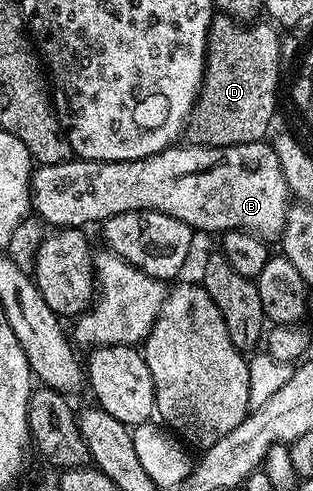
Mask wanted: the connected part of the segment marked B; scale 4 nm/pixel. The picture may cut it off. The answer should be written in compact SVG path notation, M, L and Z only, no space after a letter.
M261 141L259 143L243 143L233 147L202 147L199 145L187 145L180 147L173 145L167 147L164 151L154 153L150 157L142 157L134 161L118 161L117 163L95 163L89 159L77 159L75 157L67 159L64 163L55 163L54 165L40 165L32 173L32 211L40 214L48 223L53 223L53 228L61 227L79 227L87 228L87 223L103 224L104 220L114 217L118 213L127 211L157 211L166 213L178 221L192 228L193 232L216 231L223 233L225 231L253 231L265 241L275 240L282 233L286 225L286 213L290 206L290 192L286 185L286 177L282 177L282 165L278 165L278 153L274 153L271 142Z

